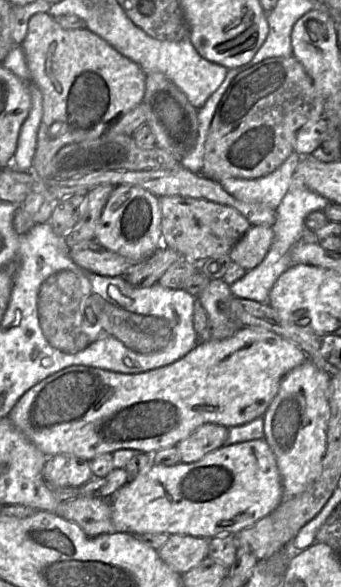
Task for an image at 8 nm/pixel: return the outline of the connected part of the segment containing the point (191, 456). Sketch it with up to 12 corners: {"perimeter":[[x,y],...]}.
{"perimeter":[[206,423],[176,447],[182,463],[225,445],[229,429]]}

